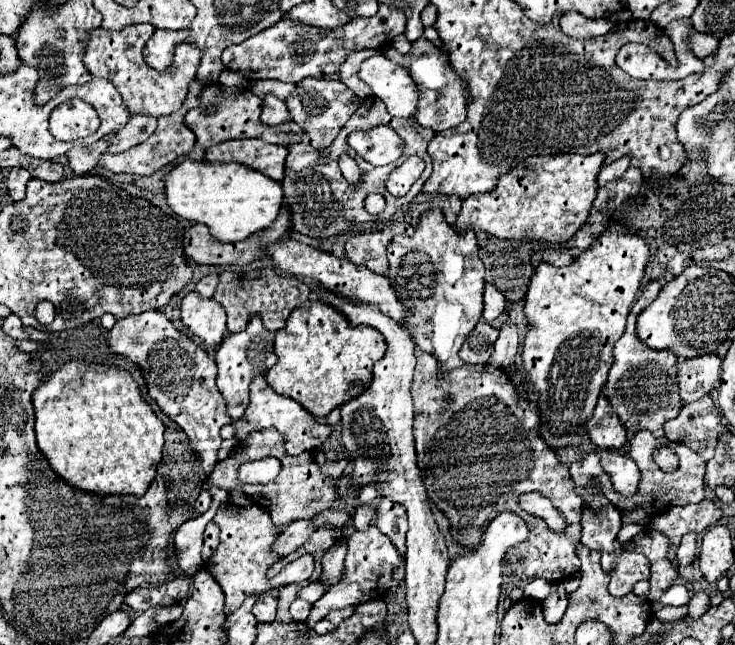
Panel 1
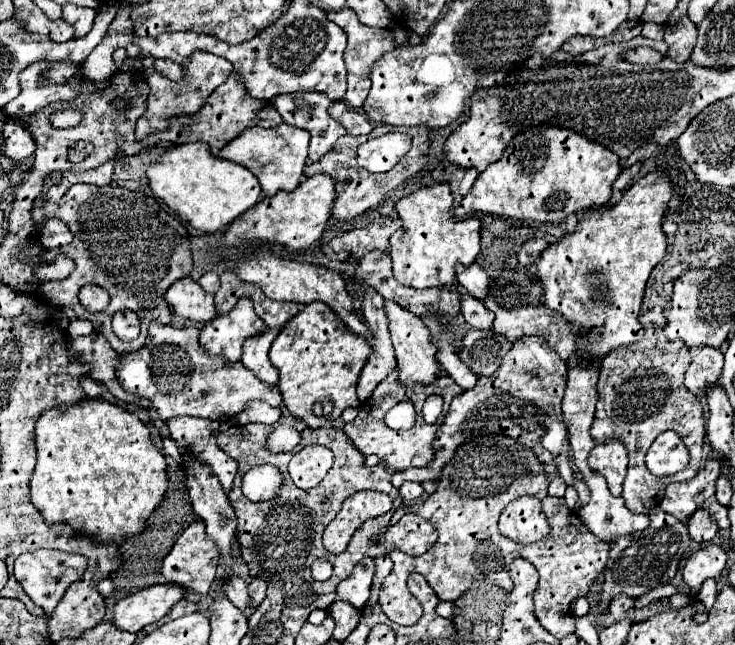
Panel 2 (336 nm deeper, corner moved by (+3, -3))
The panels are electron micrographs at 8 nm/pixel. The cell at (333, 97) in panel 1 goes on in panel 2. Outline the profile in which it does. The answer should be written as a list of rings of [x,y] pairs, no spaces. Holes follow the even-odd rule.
[[[291,92],[279,94],[271,100],[277,108],[285,124],[305,128],[311,134],[309,160],[315,162],[315,144],[317,144],[317,128],[343,128],[329,114],[329,106],[333,100],[323,92]]]

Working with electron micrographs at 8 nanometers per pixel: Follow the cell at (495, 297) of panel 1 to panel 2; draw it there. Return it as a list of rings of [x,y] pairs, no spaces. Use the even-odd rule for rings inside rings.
[[[479,264],[457,266],[457,282],[475,298],[485,300],[489,294],[489,276]]]

